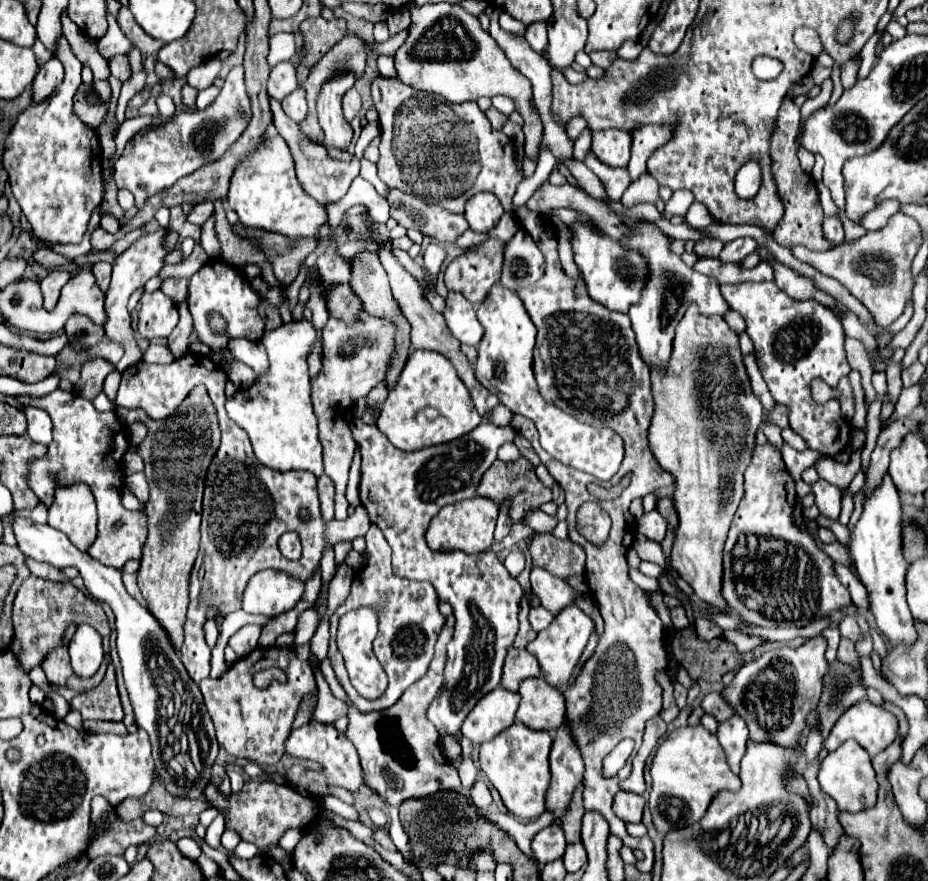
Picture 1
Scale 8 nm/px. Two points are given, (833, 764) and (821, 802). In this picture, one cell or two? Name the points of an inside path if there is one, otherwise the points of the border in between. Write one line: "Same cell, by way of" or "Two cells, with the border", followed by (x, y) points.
Two cells, with the border (828, 751), (827, 757), (820, 763), (818, 781), (821, 785), (821, 790), (828, 794), (828, 797), (835, 800), (840, 811)

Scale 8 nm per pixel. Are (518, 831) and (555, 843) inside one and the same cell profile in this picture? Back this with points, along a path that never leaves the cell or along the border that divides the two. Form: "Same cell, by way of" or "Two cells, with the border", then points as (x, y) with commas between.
Two cells, with the border (534, 859), (534, 854), (530, 847), (533, 836), (539, 830), (543, 830), (543, 828), (547, 828), (547, 826), (551, 826), (555, 822)

